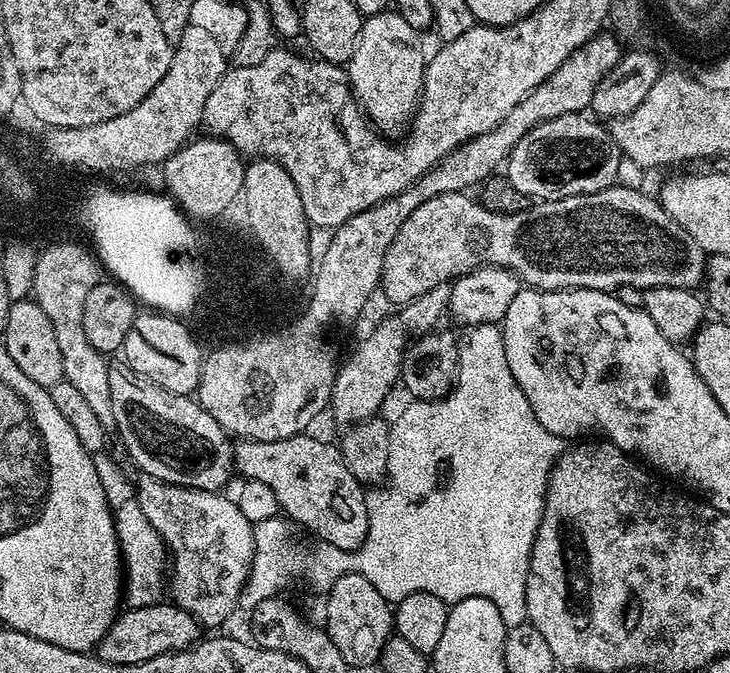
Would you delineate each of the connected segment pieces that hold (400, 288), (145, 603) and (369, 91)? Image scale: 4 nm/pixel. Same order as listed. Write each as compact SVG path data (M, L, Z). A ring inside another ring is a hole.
M613 186L606 190L598 190L594 194L578 194L577 196L567 196L561 200L532 202L529 203L526 210L505 216L494 210L486 210L486 206L482 206L479 199L472 197L471 200L471 195L463 192L435 196L422 202L422 206L418 206L418 210L414 210L414 214L410 214L410 218L406 218L406 222L402 222L402 230L398 230L394 242L390 242L390 250L386 250L386 258L382 266L379 291L384 292L385 298L390 303L396 304L395 306L403 306L410 303L411 300L417 300L422 294L426 294L426 290L434 290L434 286L439 284L448 284L456 280L457 277L466 275L467 272L479 265L508 268L519 281L538 288L542 292L559 292L562 288L589 288L599 292L615 293L622 286L641 289L657 288L658 286L699 289L706 279L706 254L702 250L702 246L698 246L698 242L694 242L694 238L690 238L690 234L686 234L686 230L682 230L682 226L678 226L678 222L674 222L674 218L670 218L670 214L666 214L666 210L660 205L659 199L655 195L647 196L645 192L641 189Z
M136 499L123 503L115 509L116 537L120 543L122 568L126 573L126 583L122 588L122 596L129 609L148 607L161 603L166 592L166 573L170 568L170 553L164 547L164 539L150 526L146 514L142 514L140 504Z
M394 10L363 17L354 54L348 59L346 71L353 97L377 133L403 133L406 125L416 115L420 93L424 90L426 63L426 52L424 56L424 44L420 41L420 36L418 29L410 26L410 22L406 22L406 18Z

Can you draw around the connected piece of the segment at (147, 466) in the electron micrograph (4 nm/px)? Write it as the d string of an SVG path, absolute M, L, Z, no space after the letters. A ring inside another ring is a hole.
M113 363L110 374L110 402L114 410L114 428L120 431L120 440L128 456L145 472L145 477L162 484L177 484L183 488L197 488L220 492L234 476L233 441L222 426L191 395L179 396L165 388L157 388L151 380L139 376L129 364Z

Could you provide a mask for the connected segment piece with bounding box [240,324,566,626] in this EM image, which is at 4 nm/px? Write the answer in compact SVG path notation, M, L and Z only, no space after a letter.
M473 324L467 329L465 336L459 337L460 346L460 370L452 391L440 400L417 400L403 411L402 418L398 418L390 424L390 458L388 459L388 474L385 486L376 486L365 495L366 510L368 511L368 533L362 542L362 546L353 552L338 550L338 546L330 546L323 542L317 543L317 548L312 548L305 554L304 560L300 557L300 548L292 541L293 529L289 521L284 518L275 518L262 521L253 527L254 558L252 559L252 572L248 575L248 581L244 587L244 593L240 596L240 608L251 610L256 608L263 600L271 600L277 595L279 588L284 588L288 584L291 576L296 576L301 572L304 576L312 576L312 584L321 590L331 588L332 583L342 574L347 572L357 572L382 594L390 602L398 602L410 594L425 592L434 594L434 598L442 598L448 605L453 605L459 600L466 598L490 598L494 606L498 606L498 614L502 614L502 622L505 626L523 624L528 619L526 610L526 578L530 570L530 554L534 546L534 538L538 534L538 522L542 518L544 509L544 495L548 489L548 475L552 473L556 459L561 452L565 451L566 444L561 437L550 434L538 418L534 418L534 410L530 410L530 402L526 402L526 394L518 386L514 374L510 374L510 366L506 362L506 350L504 349L504 334L496 324Z

